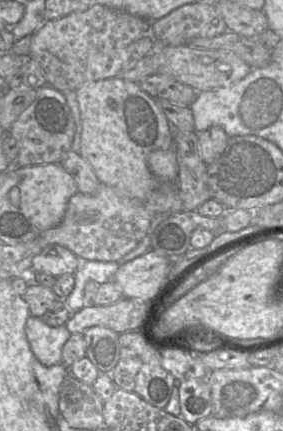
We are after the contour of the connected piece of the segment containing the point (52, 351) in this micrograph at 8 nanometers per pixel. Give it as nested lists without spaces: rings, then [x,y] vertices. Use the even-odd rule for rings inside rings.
[[[30,316],[25,333],[33,354],[41,364],[50,367],[62,363],[62,348],[71,336],[65,325],[50,327],[40,318]]]

